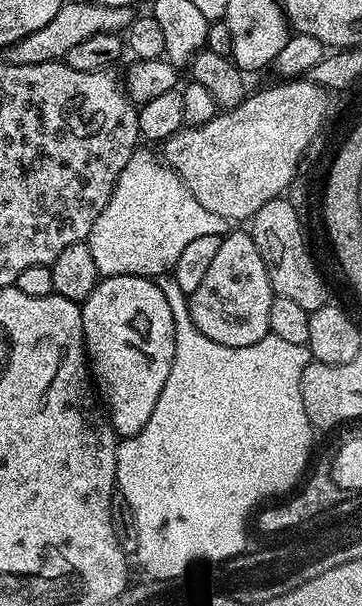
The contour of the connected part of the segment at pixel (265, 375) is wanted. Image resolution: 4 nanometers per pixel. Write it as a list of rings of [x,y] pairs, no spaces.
[[[170,275],[155,278],[158,291],[170,303],[170,315],[174,315],[174,363],[170,363],[170,376],[166,378],[166,387],[162,387],[162,395],[158,395],[158,403],[154,403],[154,412],[150,415],[146,427],[138,431],[138,435],[123,438],[116,447],[116,488],[125,496],[126,503],[133,509],[134,522],[138,527],[138,547],[135,556],[148,568],[147,576],[153,578],[157,574],[174,574],[184,569],[188,561],[196,557],[220,557],[233,553],[243,541],[243,522],[245,509],[252,501],[262,496],[287,494],[292,484],[301,480],[300,472],[310,465],[308,452],[312,449],[314,430],[308,422],[306,411],[302,407],[300,380],[302,371],[308,365],[310,354],[307,345],[290,343],[286,339],[274,336],[258,339],[258,343],[250,343],[250,347],[222,347],[222,343],[214,343],[214,339],[206,339],[202,331],[194,327],[188,314],[188,297],[178,287],[178,283]]]

